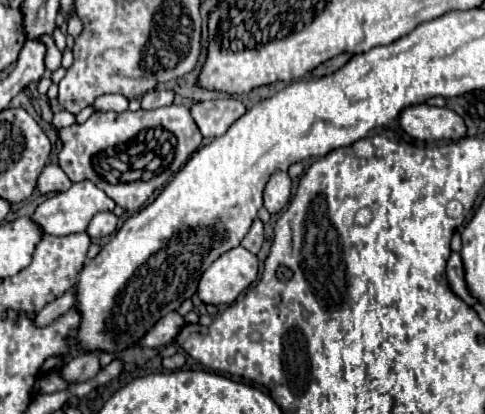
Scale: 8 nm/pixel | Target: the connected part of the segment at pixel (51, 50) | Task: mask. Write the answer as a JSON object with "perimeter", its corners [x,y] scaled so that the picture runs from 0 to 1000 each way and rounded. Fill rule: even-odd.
{"perimeter":[[[87,87],[87,92],[74,92],[78,101],[87,101],[87,106],[95,106],[95,140],[91,140],[91,150],[95,150],[95,164],[99,169],[120,169],[124,164],[124,150],[128,150],[128,126],[115,116],[115,106],[111,106],[111,97],[107,97],[107,87]]]}

